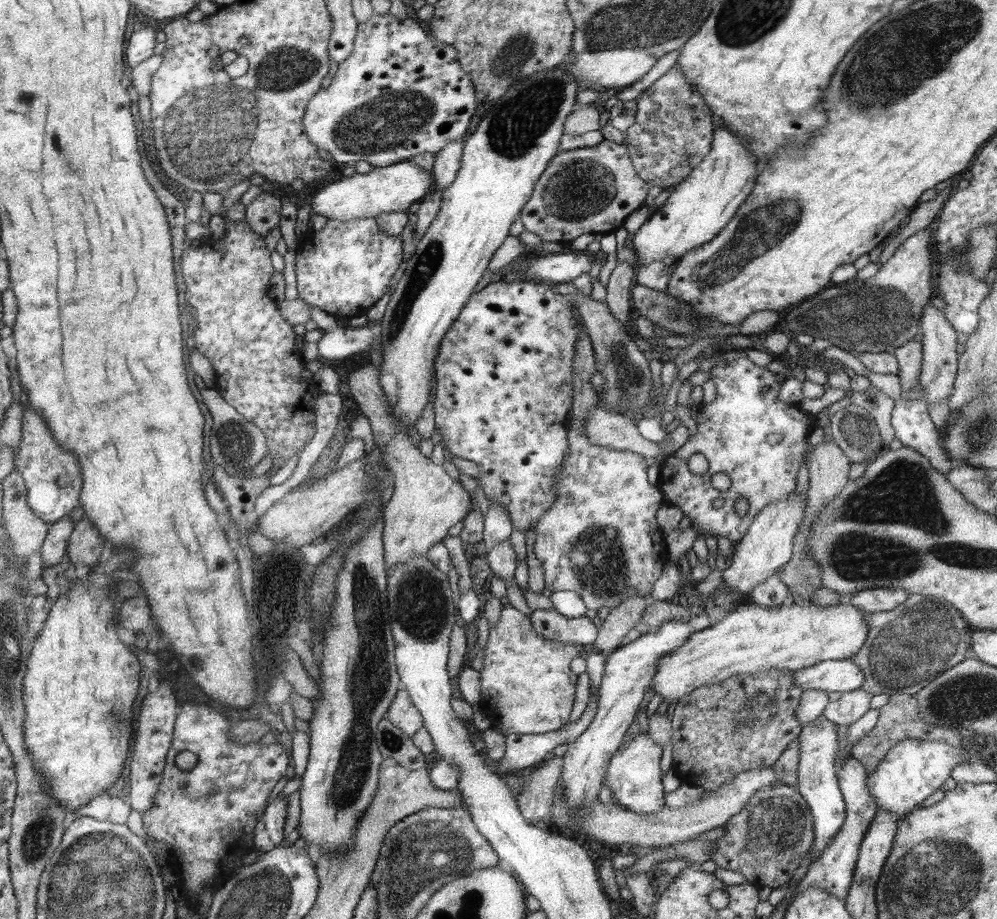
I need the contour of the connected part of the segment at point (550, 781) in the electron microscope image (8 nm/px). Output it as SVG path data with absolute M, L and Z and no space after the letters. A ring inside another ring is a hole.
M554 756L541 762L528 774L528 784L518 796L518 810L530 823L543 824L550 820L550 807L554 801L554 787L562 774L562 757Z

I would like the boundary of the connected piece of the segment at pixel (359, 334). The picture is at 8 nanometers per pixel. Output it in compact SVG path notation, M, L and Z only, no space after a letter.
M308 305L308 310L310 310L310 320L314 320L316 322L318 329L322 329L324 331L324 336L318 340L318 352L322 358L329 360L340 360L349 358L349 356L354 356L359 352L367 352L362 353L369 355L370 346L374 342L374 332L372 330L378 326L378 324L368 323L366 326L360 326L360 328L354 328L350 325L341 324L337 325L338 320L327 314L326 312L320 311L320 309L316 307L310 307Z

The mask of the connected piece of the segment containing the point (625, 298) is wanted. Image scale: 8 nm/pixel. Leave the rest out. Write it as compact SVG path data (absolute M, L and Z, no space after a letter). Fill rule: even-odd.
M624 261L612 270L607 286L607 295L605 304L610 308L614 317L622 321L624 328L630 320L630 299L631 288L636 284L636 267Z

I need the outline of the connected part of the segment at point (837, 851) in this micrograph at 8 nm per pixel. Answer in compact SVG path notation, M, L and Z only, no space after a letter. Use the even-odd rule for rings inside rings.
M850 756L847 760L843 761L841 766L838 766L837 778L843 800L846 804L844 825L840 827L840 831L836 834L832 843L820 853L818 859L814 859L809 865L808 871L795 888L791 900L811 886L821 886L826 892L834 894L839 898L845 898L850 885L853 884L853 872L860 844L879 808L878 802L874 801L874 797L868 791L868 774L862 762Z

